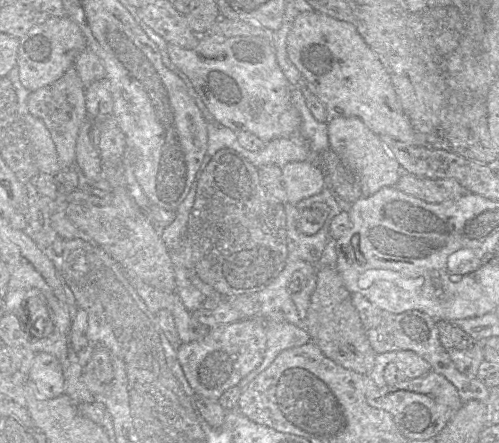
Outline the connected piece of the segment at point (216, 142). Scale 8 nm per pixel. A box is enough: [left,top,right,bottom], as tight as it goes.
[196,99,241,178]

